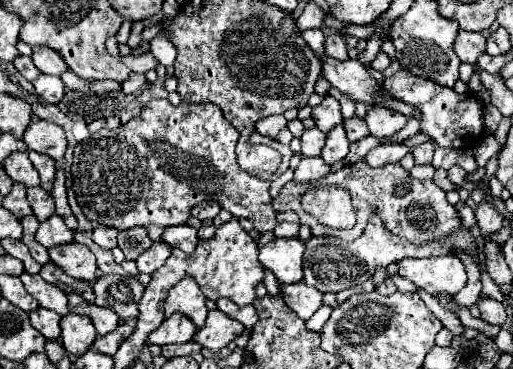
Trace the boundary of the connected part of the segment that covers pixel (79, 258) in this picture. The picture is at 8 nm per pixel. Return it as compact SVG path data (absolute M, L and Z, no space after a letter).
M72 242L60 248L50 248L50 260L76 280L96 280L96 256L84 244Z

